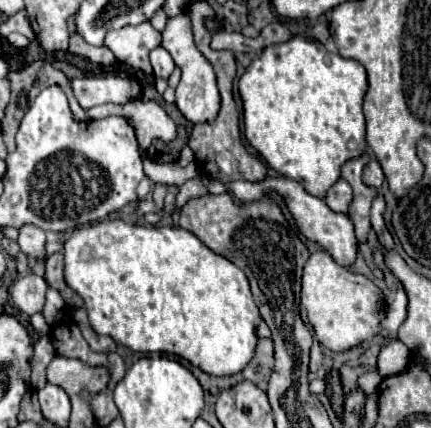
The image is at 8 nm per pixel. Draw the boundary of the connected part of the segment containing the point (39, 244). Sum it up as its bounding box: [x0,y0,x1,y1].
[17,225,45,259]

